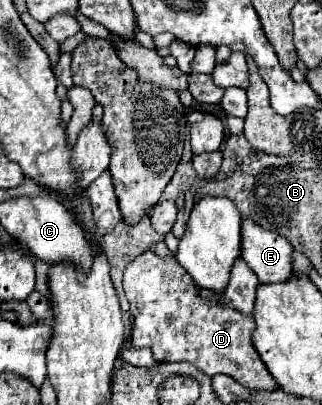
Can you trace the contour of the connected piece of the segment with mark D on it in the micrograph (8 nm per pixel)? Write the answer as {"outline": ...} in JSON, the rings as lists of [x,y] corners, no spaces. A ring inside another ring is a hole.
{"outline":[[[145,251],[139,255],[133,263],[127,265],[125,277],[123,277],[123,289],[131,305],[133,315],[133,347],[151,347],[157,361],[165,363],[193,363],[197,369],[205,371],[205,375],[229,375],[237,383],[245,385],[247,389],[277,389],[277,383],[265,369],[263,361],[259,359],[259,353],[255,351],[251,343],[251,335],[255,331],[253,317],[241,315],[239,311],[233,311],[229,307],[219,307],[215,301],[203,301],[199,297],[199,289],[189,279],[189,273],[175,261],[165,261],[157,257],[153,251]]]}

